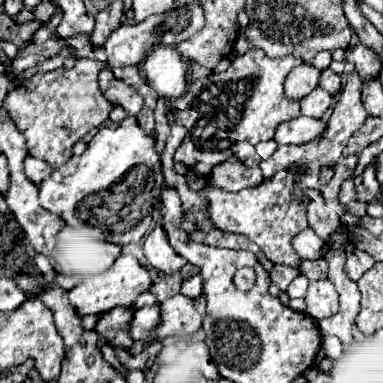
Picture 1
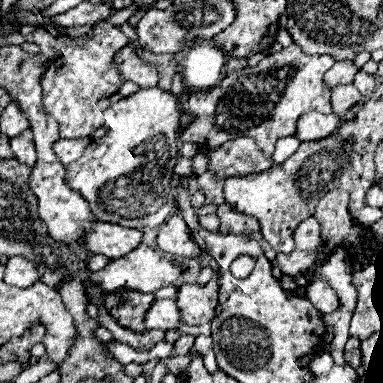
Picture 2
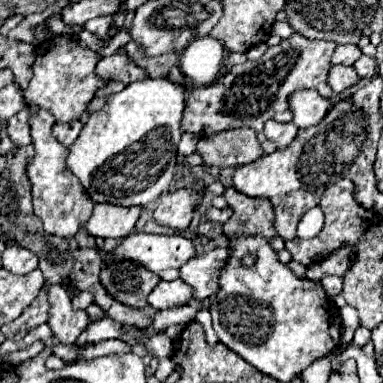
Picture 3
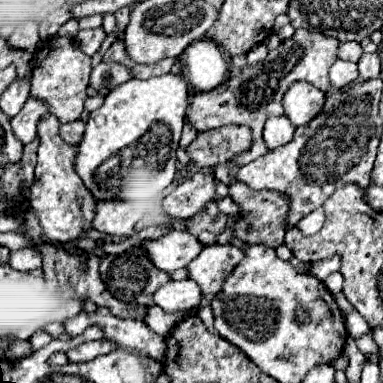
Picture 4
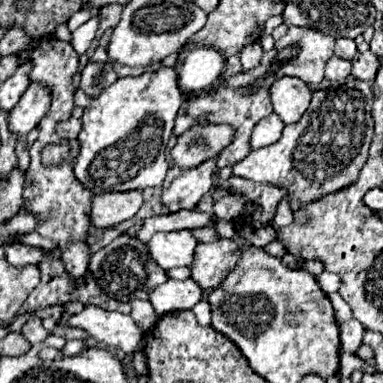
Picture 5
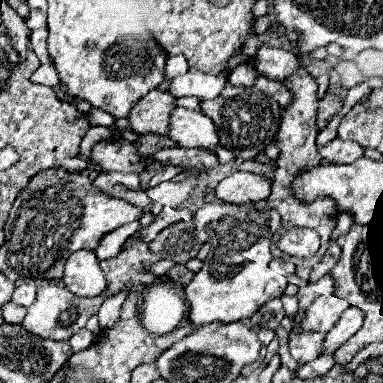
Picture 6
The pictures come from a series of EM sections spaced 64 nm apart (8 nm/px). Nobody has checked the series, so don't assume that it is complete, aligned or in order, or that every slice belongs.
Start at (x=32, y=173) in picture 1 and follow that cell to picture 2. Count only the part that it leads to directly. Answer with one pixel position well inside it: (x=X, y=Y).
(x=70, y=151)

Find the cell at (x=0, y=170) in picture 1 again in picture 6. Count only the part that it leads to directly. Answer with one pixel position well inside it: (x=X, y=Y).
(x=322, y=312)

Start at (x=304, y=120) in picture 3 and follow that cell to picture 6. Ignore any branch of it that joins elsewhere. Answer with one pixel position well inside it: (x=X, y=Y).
(x=82, y=275)

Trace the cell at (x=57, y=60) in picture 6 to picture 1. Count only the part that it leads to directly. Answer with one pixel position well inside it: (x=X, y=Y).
(x=258, y=343)

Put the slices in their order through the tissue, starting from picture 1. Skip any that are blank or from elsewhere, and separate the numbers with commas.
1, 2, 3, 4, 5, 6

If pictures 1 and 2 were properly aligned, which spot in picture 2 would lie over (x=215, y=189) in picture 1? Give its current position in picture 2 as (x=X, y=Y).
(x=225, y=172)

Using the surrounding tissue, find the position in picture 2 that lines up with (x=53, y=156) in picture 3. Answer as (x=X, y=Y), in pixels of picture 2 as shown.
(x=62, y=170)

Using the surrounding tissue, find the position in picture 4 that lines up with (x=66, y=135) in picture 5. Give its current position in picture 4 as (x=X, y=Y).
(x=75, y=137)

